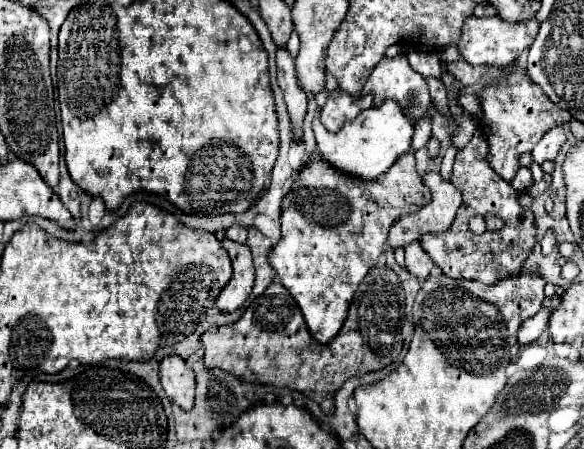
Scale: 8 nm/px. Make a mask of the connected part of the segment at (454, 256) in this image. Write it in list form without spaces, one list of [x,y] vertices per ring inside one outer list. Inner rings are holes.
[[[476,132],[470,144],[456,154],[452,184],[462,190],[464,202],[448,232],[422,236],[420,244],[424,252],[448,278],[466,278],[494,284],[502,278],[518,274],[536,244],[534,214],[518,204],[518,192],[508,182],[498,178],[498,174],[494,174],[494,170],[486,164],[486,140],[482,138],[482,134]],[[488,212],[498,214],[504,220],[504,228],[500,232],[484,232],[482,236],[472,234],[468,230],[468,220],[476,214],[486,216]]]

